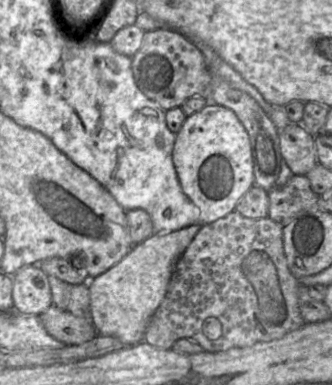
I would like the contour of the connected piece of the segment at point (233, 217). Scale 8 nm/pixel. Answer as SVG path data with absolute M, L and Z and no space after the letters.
M234 210L223 218L201 225L194 239L174 267L167 293L148 323L144 334L144 341L160 349L170 349L177 340L188 338L197 342L205 351L220 352L236 347L249 347L258 342L279 339L305 324L299 309L299 285L299 280L293 276L287 265L283 247L283 226L268 217L258 219L247 218Z

